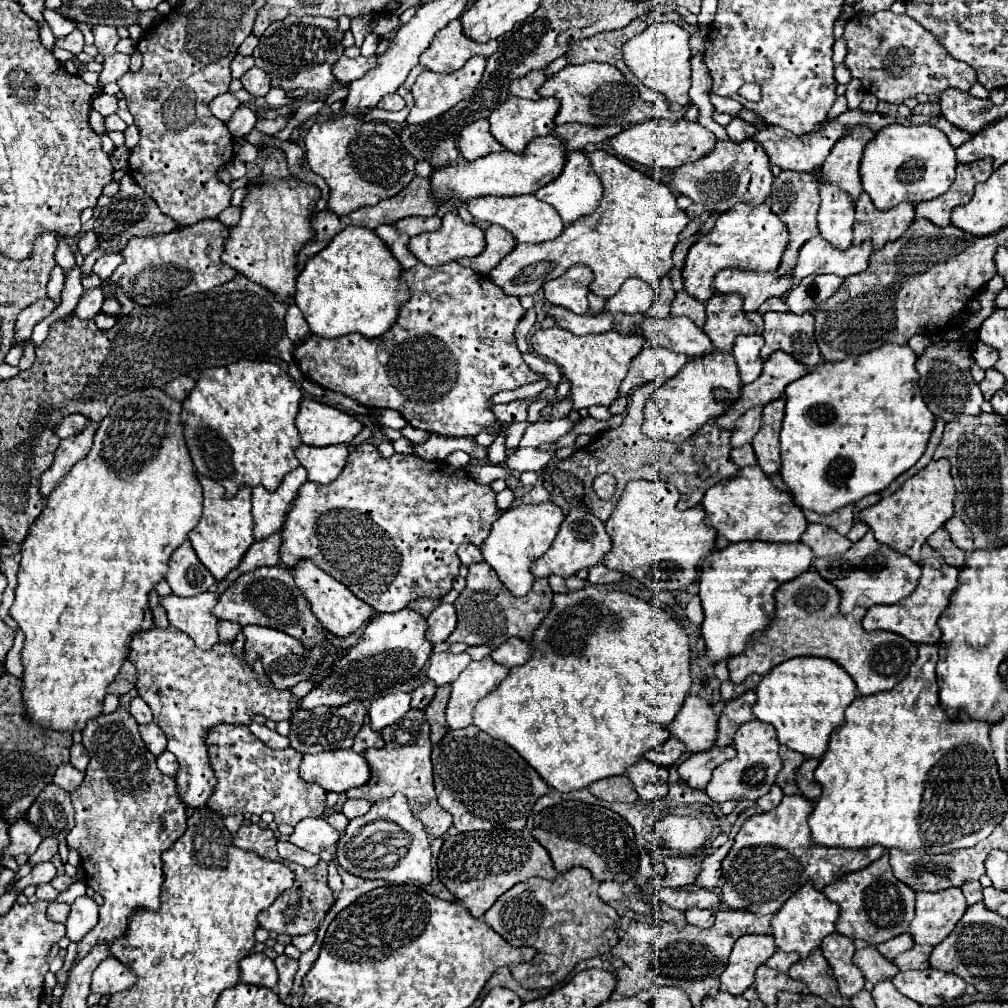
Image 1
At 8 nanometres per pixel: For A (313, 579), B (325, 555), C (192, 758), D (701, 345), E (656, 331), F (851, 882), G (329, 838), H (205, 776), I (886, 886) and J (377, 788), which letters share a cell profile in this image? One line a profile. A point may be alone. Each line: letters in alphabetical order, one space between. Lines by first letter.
A
B
C H
D E
F I
G
J

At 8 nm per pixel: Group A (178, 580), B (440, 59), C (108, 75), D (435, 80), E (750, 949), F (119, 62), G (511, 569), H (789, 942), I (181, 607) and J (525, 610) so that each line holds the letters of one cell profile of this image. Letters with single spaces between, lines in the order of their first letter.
A
B
C F
D
E
G
H
I
J

